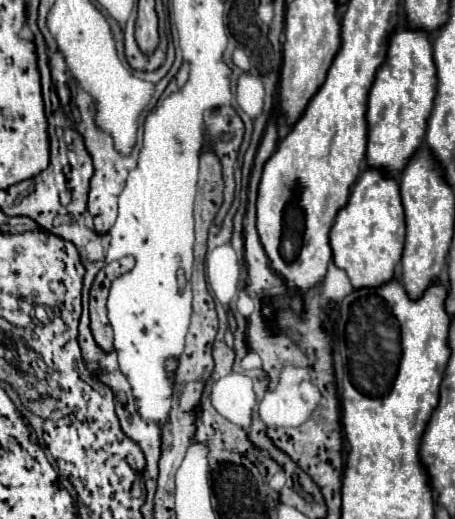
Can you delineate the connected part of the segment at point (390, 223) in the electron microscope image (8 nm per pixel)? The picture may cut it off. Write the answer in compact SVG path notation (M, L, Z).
M366 169L352 187L348 203L336 215L330 229L330 247L334 265L348 273L352 287L376 287L376 283L392 279L404 247L404 209L398 181L388 179L382 171Z

